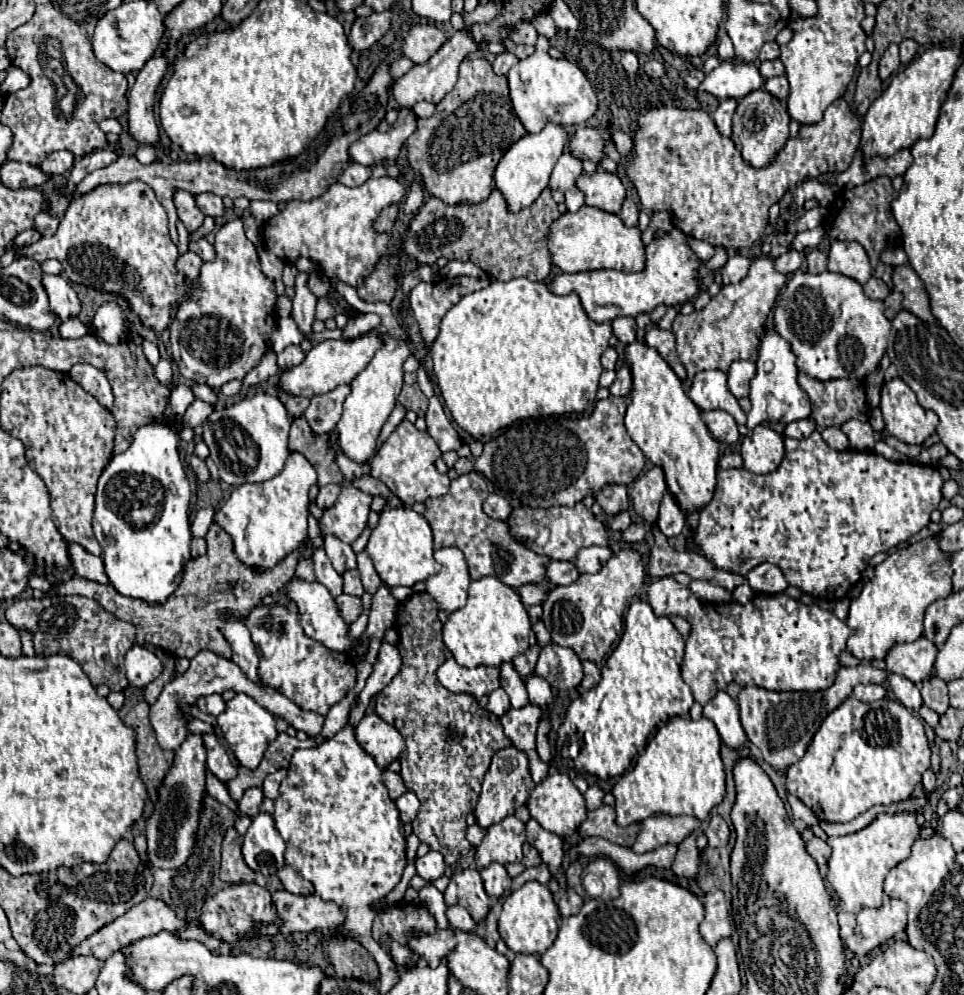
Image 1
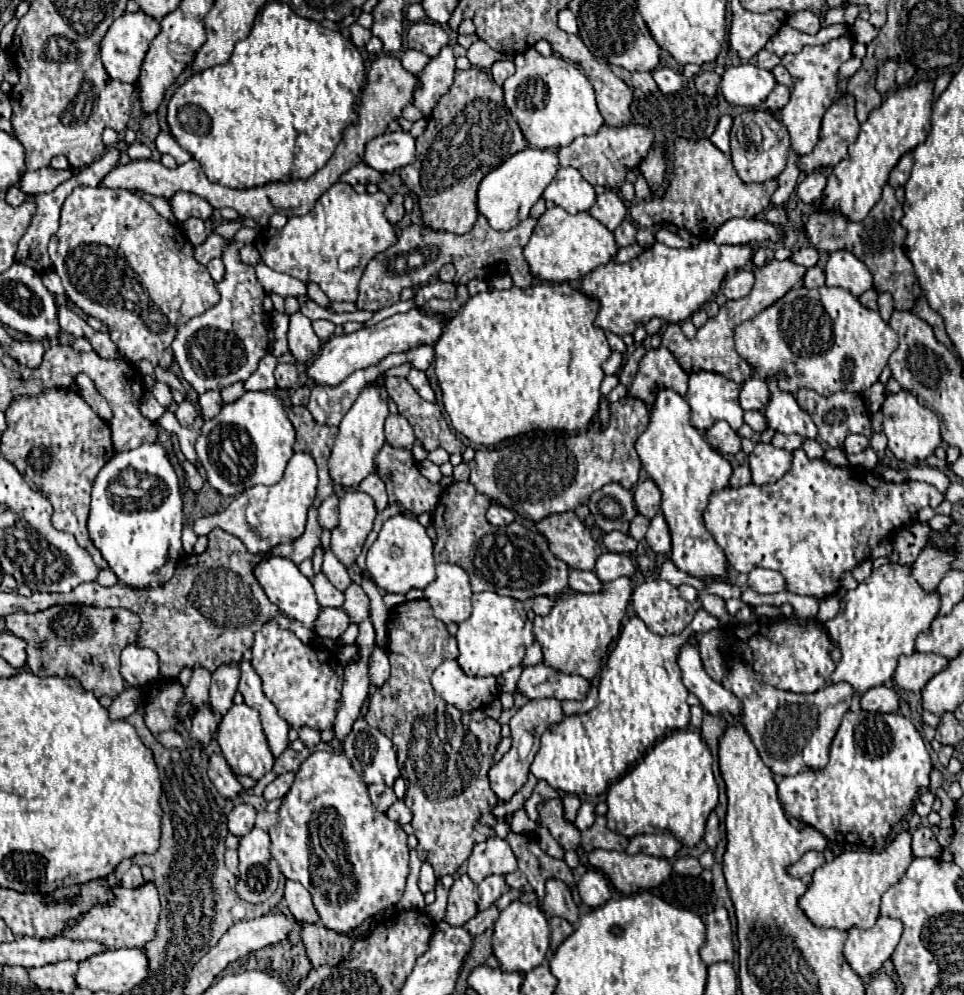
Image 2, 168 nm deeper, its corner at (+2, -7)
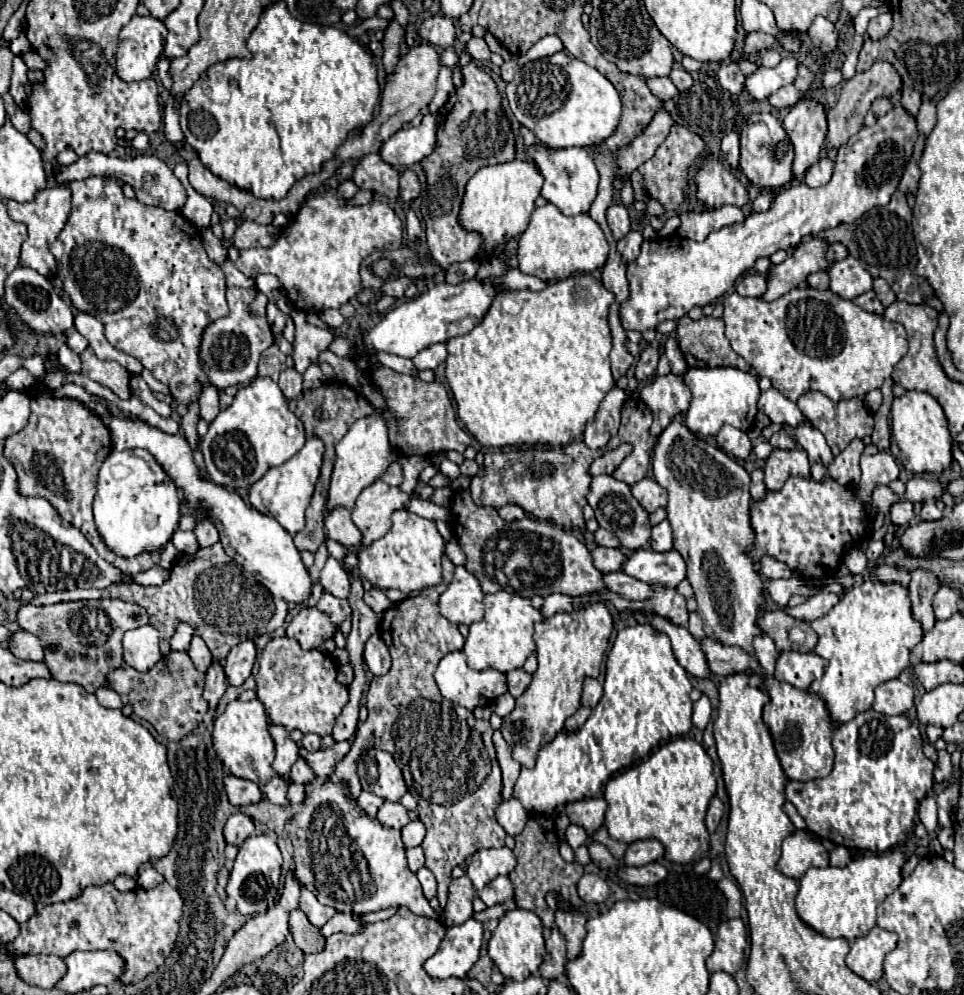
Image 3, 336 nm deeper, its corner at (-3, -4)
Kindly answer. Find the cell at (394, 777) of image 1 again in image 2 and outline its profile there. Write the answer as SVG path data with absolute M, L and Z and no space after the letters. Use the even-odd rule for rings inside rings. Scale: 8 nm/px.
M371 784L367 788L369 792L369 798L373 802L373 806L377 808L377 812L387 812L387 808L397 802L395 794L393 794L393 788L387 788L385 784Z

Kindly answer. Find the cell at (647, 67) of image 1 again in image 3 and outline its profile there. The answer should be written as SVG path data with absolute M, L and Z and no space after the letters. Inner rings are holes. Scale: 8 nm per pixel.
M674 65L668 77L670 77L670 81L676 85L678 91L686 91L686 89L692 87L692 77L690 77L690 73L688 73L684 67L680 67L680 65Z

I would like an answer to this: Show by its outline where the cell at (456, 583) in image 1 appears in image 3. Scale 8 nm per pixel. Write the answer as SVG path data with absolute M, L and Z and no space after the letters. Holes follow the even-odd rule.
M462 565L454 569L454 579L440 595L440 613L450 623L472 625L482 619L482 589L478 579Z

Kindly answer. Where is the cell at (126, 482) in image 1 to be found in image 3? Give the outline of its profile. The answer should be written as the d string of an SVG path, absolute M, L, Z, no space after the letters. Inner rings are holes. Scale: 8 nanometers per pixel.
M146 449L112 451L98 473L94 521L102 541L116 557L134 559L140 553L160 553L180 523L178 489Z

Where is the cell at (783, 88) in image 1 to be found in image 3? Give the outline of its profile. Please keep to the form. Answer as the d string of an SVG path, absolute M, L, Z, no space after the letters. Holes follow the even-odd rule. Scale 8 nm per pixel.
M786 85L786 87L778 89L776 93L772 93L772 95L768 97L768 101L770 101L772 107L782 109L782 107L792 107L792 105L796 105L796 101L798 101L800 97L802 97L802 93L800 93L794 85Z

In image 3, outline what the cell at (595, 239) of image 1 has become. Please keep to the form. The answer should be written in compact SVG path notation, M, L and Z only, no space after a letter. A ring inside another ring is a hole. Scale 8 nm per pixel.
M546 203L532 213L528 229L518 241L518 267L524 275L534 275L546 283L566 279L574 273L592 273L602 269L608 259L608 243L600 225L588 215L566 217L558 207Z

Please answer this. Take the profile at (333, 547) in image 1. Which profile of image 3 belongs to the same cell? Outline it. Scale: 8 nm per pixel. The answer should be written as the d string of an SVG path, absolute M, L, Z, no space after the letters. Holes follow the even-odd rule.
M328 557L320 575L320 583L326 591L330 591L336 597L348 597L350 593L350 581L344 571L344 565L334 557Z

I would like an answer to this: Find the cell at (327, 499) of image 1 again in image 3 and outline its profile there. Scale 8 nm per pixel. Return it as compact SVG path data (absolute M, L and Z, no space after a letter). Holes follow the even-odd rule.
M332 507L326 513L324 527L326 527L328 537L342 545L354 545L360 541L360 531L352 523L350 511L346 507Z

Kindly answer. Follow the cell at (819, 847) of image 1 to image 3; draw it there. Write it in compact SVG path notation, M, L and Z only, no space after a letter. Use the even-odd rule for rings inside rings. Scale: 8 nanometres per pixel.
M796 831L782 843L778 871L792 879L800 879L810 867L828 867L828 849L822 843L808 839L806 831Z

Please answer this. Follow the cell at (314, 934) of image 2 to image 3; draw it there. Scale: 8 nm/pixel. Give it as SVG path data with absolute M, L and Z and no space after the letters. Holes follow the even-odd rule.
M300 909L290 913L290 931L294 933L294 943L306 955L320 953L320 949L324 949L326 945L326 937L322 935L322 931L316 929Z

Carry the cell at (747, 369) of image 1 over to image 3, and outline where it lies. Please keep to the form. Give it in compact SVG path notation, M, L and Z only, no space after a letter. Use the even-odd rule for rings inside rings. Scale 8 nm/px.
M774 387L760 393L758 411L766 413L772 419L772 423L778 423L778 425L796 427L798 423L804 421L804 415L800 413L798 405L788 397L784 397L780 391L776 391Z

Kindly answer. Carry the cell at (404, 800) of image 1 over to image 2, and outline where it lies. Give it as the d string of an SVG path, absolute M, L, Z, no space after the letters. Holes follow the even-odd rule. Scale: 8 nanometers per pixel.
M395 802L387 812L385 812L391 820L395 820L395 822L399 822L401 826L403 824L407 824L407 822L411 822L411 810L405 806L405 802Z

